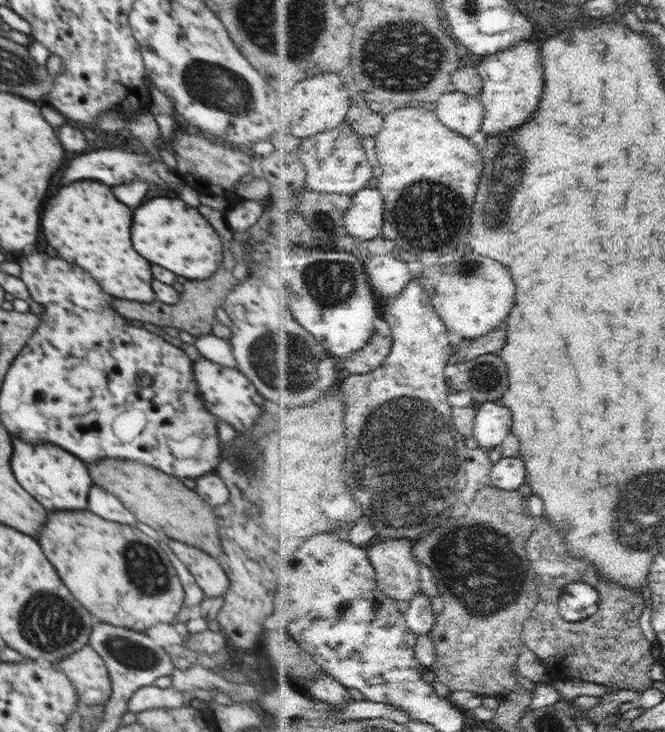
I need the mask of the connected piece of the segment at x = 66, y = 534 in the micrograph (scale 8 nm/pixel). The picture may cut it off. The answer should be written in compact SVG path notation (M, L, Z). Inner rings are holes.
M88 510L78 512L50 512L48 522L38 538L46 559L55 567L62 582L90 614L102 623L146 632L159 623L173 623L180 608L185 604L185 592L177 575L170 554L164 551L162 541L143 534L138 528L108 522Z

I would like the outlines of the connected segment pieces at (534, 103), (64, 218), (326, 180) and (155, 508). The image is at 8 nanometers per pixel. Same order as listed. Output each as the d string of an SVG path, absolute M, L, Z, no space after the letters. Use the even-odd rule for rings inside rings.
M524 41L503 53L488 55L479 66L485 81L482 99L486 107L485 135L507 134L524 126L540 108L547 84L543 49L536 42Z
M82 180L60 188L44 208L42 226L48 244L58 256L92 274L106 294L142 303L154 300L150 262L136 254L130 242L132 212L114 198L108 186L94 180Z
M346 122L338 128L308 136L296 143L307 166L308 189L356 194L370 186L368 182L374 176L374 166L368 160L363 138L350 122Z
M104 458L104 462L88 464L88 472L94 484L104 486L104 490L116 494L120 502L126 504L126 508L136 514L137 521L152 527L158 534L198 546L199 550L214 559L222 554L214 507L208 505L196 492L189 490L178 477L166 474L153 466L138 461L121 460L121 458L112 458L112 460Z

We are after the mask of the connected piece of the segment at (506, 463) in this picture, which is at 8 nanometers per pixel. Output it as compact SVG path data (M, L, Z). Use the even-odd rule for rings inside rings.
M522 456L504 457L494 465L492 473L493 487L504 491L517 491L527 483L527 463Z

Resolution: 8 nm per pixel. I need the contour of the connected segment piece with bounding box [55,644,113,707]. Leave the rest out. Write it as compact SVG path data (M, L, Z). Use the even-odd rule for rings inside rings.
M90 644L61 658L55 665L73 682L84 707L104 705L110 698L113 690L108 667Z

